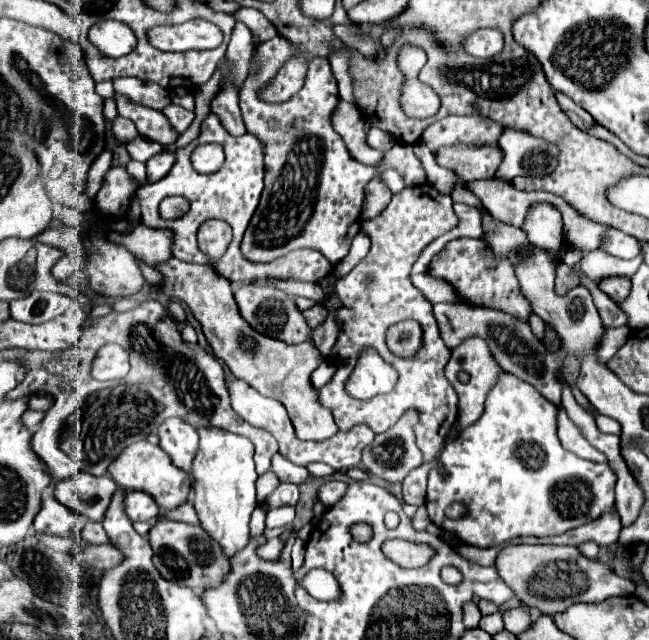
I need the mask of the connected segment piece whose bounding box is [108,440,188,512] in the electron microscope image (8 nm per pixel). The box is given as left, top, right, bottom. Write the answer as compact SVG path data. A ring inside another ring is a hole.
M142 440L136 444L130 444L110 466L108 466L110 476L116 480L116 484L124 490L138 490L138 492L148 492L156 504L160 506L162 512L168 512L176 508L178 504L186 502L188 494L188 474L176 468L168 454L160 446L152 446L150 442Z

